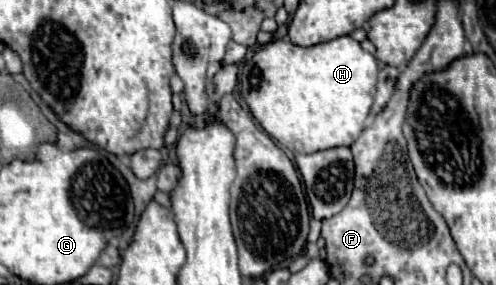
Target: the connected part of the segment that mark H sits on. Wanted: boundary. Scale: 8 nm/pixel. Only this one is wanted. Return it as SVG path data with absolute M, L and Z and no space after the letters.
M341 36L309 48L295 46L289 40L273 40L261 46L255 56L241 66L241 96L255 120L281 146L295 154L313 154L335 146L351 146L363 132L375 96L379 64L351 36Z

